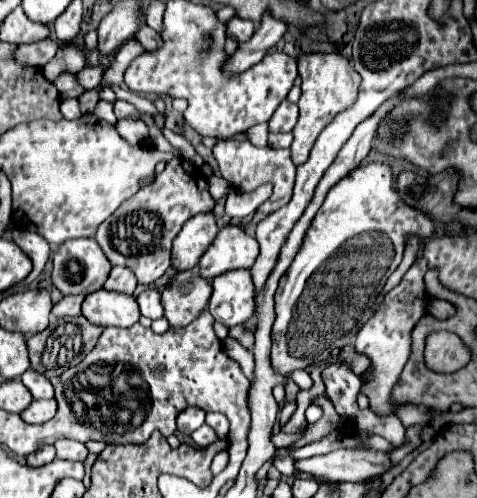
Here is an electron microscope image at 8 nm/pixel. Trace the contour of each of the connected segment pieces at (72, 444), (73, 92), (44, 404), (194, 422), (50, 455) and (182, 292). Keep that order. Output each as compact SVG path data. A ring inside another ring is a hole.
M57 440L55 442L55 448L57 448L57 458L63 458L63 460L85 460L87 458L87 448L85 444L81 442L75 442L75 440Z
M73 72L59 74L59 78L55 78L53 84L57 86L57 90L63 98L79 98L85 92L85 88L77 82L77 74L73 74Z
M33 400L33 404L21 412L21 418L29 424L43 424L43 422L51 420L55 416L55 412L57 412L55 400Z
M187 408L177 416L177 430L185 436L195 432L195 428L199 428L203 424L205 424L205 412L197 410L197 408Z
M43 446L41 450L27 456L29 466L45 466L45 464L49 464L53 460L55 460L55 448L53 446Z
M195 268L177 272L161 294L165 318L169 326L187 326L207 306L211 284L199 276Z

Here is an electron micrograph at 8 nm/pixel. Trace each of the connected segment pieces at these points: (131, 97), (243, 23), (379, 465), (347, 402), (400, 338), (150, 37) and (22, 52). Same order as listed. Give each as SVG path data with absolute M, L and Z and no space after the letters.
M122 83L120 85L121 92L119 92L119 86L114 87L115 88L114 92L118 99L128 101L129 103L133 104L139 111L146 112L151 115L155 115L158 113L158 111L157 111L156 107L154 106L154 104L152 103L152 101L129 90L129 88L127 88L127 86L122 86L122 85L125 85L125 83Z
M235 16L227 22L227 36L237 42L247 42L253 36L253 32L255 32L255 24L251 20L243 20Z
M335 450L323 456L297 460L295 466L331 482L365 482L381 478L393 468L393 462L389 454L377 450Z
M335 364L323 370L323 382L327 386L327 396L331 398L339 416L359 416L357 394L361 388L361 378L355 376L345 364Z
M417 258L415 264L409 268L409 272L403 276L403 280L381 298L381 304L377 306L375 314L365 322L365 326L357 332L355 338L355 350L371 360L361 394L369 398L371 408L377 416L389 416L389 412L393 412L391 390L397 384L397 378L411 354L411 330L415 328L417 320L425 314L425 306L429 302L429 296L425 294L423 286L425 270L427 270L427 260Z
M147 25L142 26L138 30L135 39L137 39L145 50L156 50L163 44L160 34Z
M47 38L47 40L41 40L41 42L33 42L33 44L21 44L17 48L19 52L14 52L14 58L18 62L27 62L31 66L37 66L37 68L43 68L57 52L57 42Z

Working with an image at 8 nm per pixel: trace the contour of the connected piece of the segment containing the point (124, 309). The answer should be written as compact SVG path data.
M97 290L89 296L85 296L83 302L83 316L101 328L115 326L115 328L129 328L139 320L139 308L133 296L109 292L109 290Z

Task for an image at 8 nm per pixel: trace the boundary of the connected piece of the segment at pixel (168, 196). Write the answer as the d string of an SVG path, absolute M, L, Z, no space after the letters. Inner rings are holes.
M171 160L151 186L139 190L97 228L95 240L113 266L129 268L139 284L153 284L171 266L171 244L181 226L199 212L211 212L213 206L215 200L207 190L201 168L187 160Z

